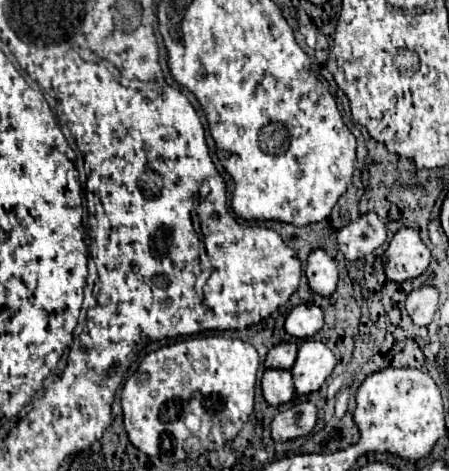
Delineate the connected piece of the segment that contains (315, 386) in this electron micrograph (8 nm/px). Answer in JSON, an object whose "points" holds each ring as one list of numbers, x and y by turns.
{"points":[[306,339,298,349,298,359,294,367,290,369,294,377,296,393,308,395,318,391,332,373,334,365,336,365,336,357,328,349,328,345,324,345,322,341]]}

